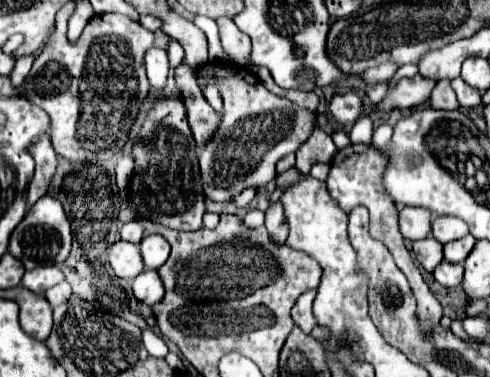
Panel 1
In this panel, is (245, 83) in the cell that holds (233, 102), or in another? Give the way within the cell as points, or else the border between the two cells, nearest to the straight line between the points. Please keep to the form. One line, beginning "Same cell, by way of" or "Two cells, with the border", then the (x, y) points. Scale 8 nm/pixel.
Same cell, by way of (237, 93)

